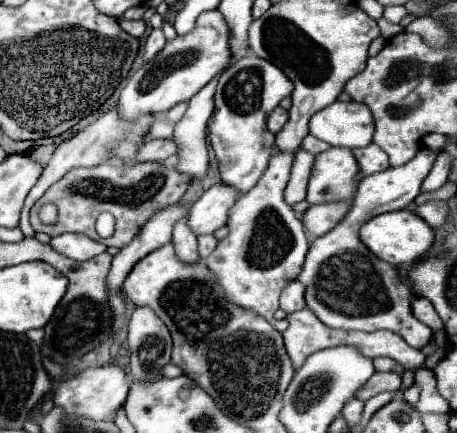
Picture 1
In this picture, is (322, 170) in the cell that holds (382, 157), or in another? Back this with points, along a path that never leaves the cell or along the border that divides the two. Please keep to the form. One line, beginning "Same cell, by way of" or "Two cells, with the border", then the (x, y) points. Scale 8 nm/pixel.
Two cells, with the border (352, 149), (353, 157), (356, 159), (358, 165), (357, 176), (355, 179), (355, 183), (357, 183)

